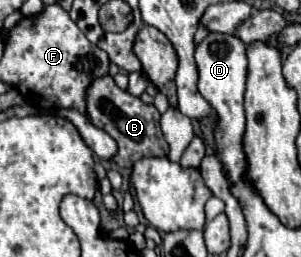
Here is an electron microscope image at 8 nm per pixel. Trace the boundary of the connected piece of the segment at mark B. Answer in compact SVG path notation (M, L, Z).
M111 75L93 79L91 85L87 87L85 99L87 99L87 117L91 119L91 123L107 131L117 141L117 153L113 161L119 167L131 169L133 159L137 161L143 155L165 157L169 153L167 141L163 139L163 133L159 129L159 111L155 109L155 105L149 105L147 109L147 105L139 97L133 97L131 93L119 89Z

